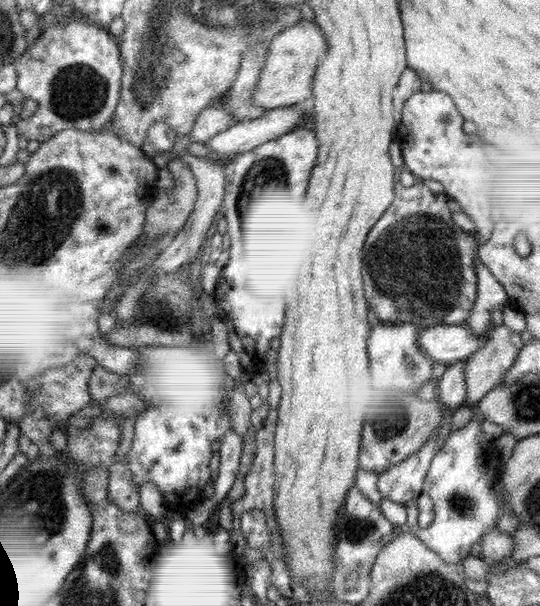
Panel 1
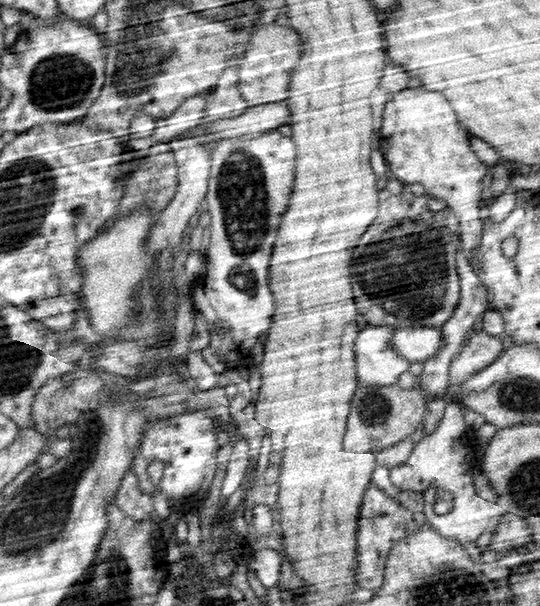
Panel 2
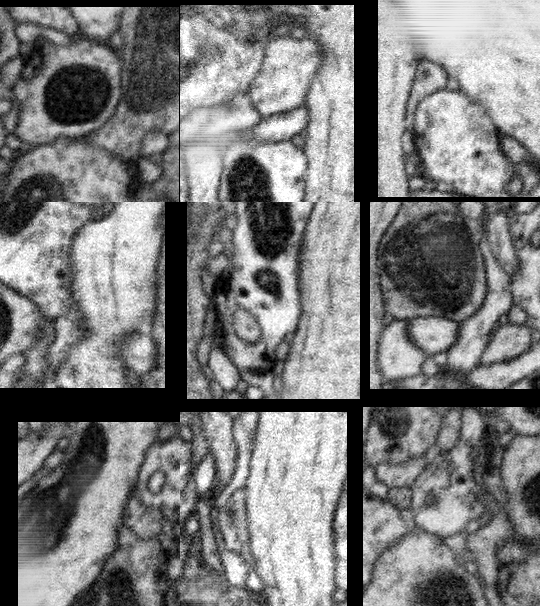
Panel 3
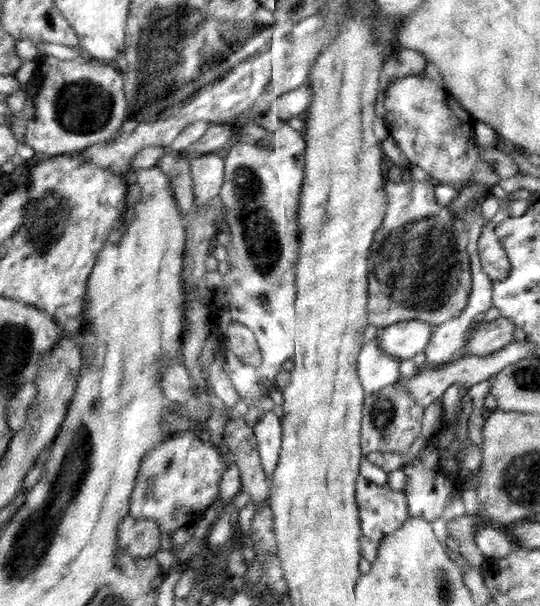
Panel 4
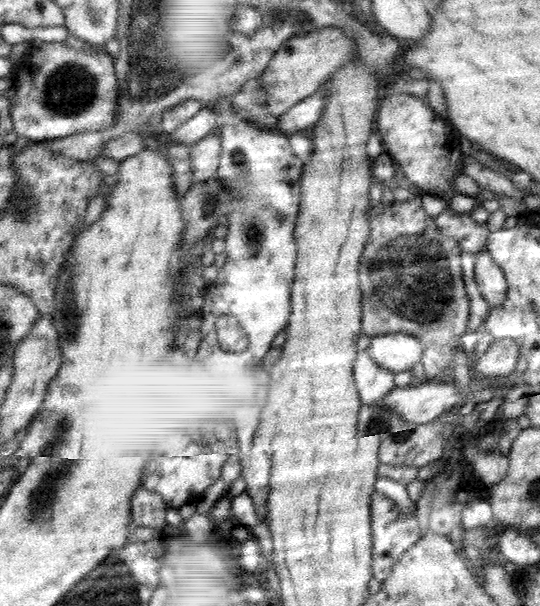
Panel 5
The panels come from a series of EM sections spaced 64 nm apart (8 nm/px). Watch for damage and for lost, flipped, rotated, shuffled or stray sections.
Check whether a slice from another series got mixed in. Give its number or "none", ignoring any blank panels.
none

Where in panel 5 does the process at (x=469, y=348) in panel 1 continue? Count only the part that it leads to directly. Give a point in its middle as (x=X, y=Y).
(x=397, y=353)

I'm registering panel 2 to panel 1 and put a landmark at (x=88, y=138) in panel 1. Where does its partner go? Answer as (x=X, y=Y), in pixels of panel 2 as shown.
(x=67, y=126)

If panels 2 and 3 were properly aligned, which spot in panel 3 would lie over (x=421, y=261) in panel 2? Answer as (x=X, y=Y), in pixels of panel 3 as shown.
(x=446, y=252)

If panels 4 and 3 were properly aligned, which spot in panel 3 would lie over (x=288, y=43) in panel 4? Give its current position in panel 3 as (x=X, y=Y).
(x=295, y=60)

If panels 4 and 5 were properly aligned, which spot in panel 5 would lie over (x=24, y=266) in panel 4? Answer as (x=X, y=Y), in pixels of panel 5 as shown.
(x=0, y=254)

